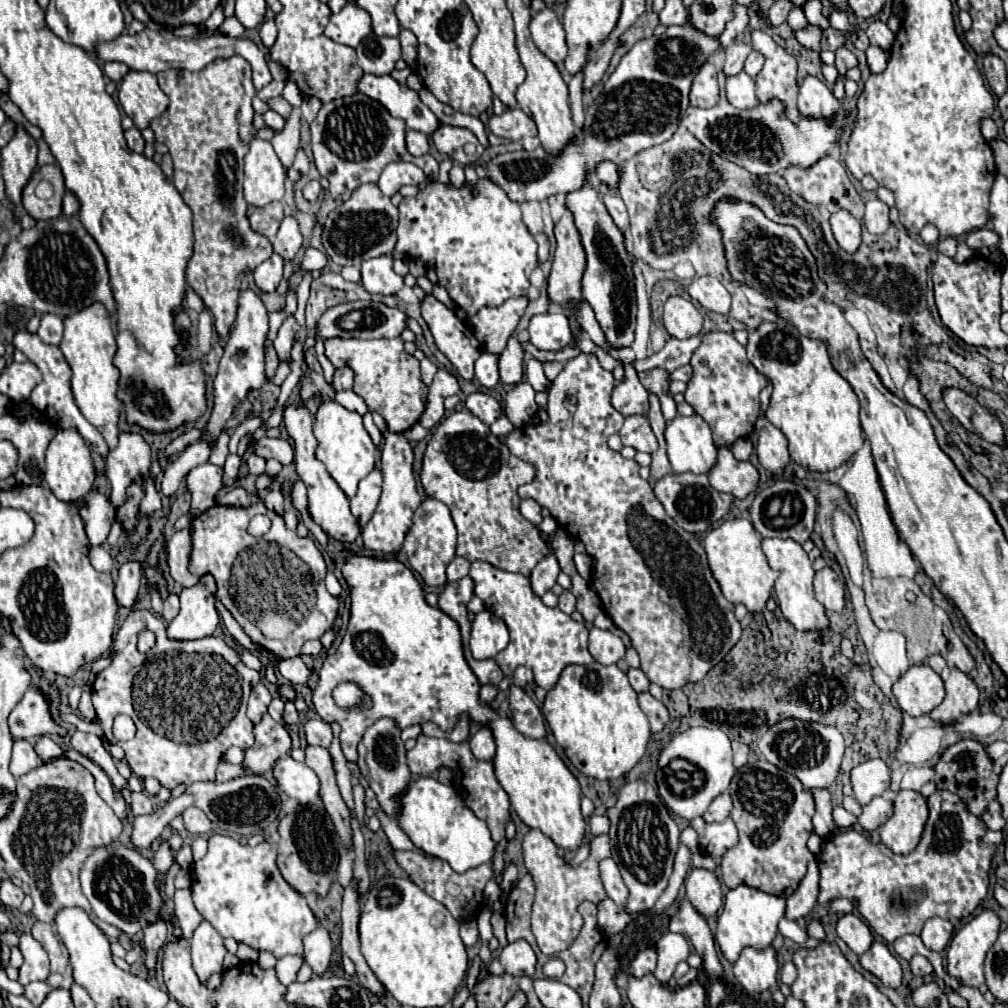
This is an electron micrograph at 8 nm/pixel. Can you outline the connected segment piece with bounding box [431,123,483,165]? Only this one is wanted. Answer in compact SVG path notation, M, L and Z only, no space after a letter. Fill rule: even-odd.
M441 123L441 125L431 133L431 139L433 139L433 143L435 143L435 147L437 147L437 151L439 151L441 155L447 155L447 157L451 157L455 163L461 163L461 165L467 165L467 163L477 161L477 157L483 153L483 147L479 145L477 137L475 137L469 129L465 129L465 127L455 127L455 125L443 125L443 123ZM465 143L475 143L475 145L477 145L475 157L469 157L469 159L467 159L467 155L463 153L463 145L465 145Z

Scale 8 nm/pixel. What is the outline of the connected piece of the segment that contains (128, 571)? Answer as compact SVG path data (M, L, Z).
M129 559L119 567L119 577L115 581L115 597L119 605L133 607L141 579L141 565L135 559Z

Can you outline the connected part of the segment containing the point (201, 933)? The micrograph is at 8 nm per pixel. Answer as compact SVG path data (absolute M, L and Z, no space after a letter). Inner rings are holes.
M203 921L193 937L191 937L191 955L193 955L193 969L203 985L207 985L213 973L223 971L223 957L225 957L223 937L211 927L211 923Z

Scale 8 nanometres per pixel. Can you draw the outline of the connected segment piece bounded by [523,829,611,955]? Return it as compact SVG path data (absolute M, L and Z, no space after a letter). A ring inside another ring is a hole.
M531 829L523 839L525 867L537 887L531 927L533 927L537 945L545 955L557 955L559 951L573 945L573 941L577 939L577 935L583 929L583 917L579 913L579 905L583 901L591 901L591 903L599 905L603 899L607 899L607 893L605 893L601 877L599 877L599 863L603 859L611 857L609 837L597 835L589 841L589 845L591 845L589 857L583 863L579 863L577 867L573 867L567 863L567 859L559 857L557 845L549 837L545 837L541 831Z

